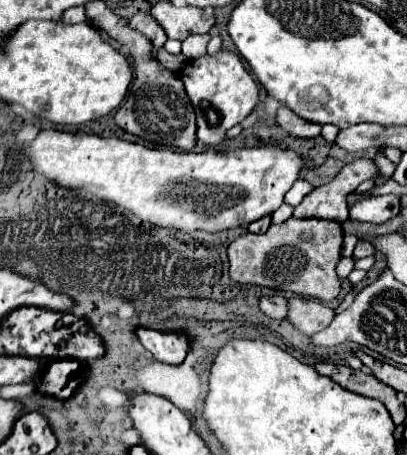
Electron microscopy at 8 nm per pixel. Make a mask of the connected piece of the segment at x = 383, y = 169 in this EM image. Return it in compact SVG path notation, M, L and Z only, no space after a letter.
M381 147L381 149L377 151L373 163L379 167L379 173L381 173L383 177L391 177L391 161L383 155L383 151L385 151L385 147Z

